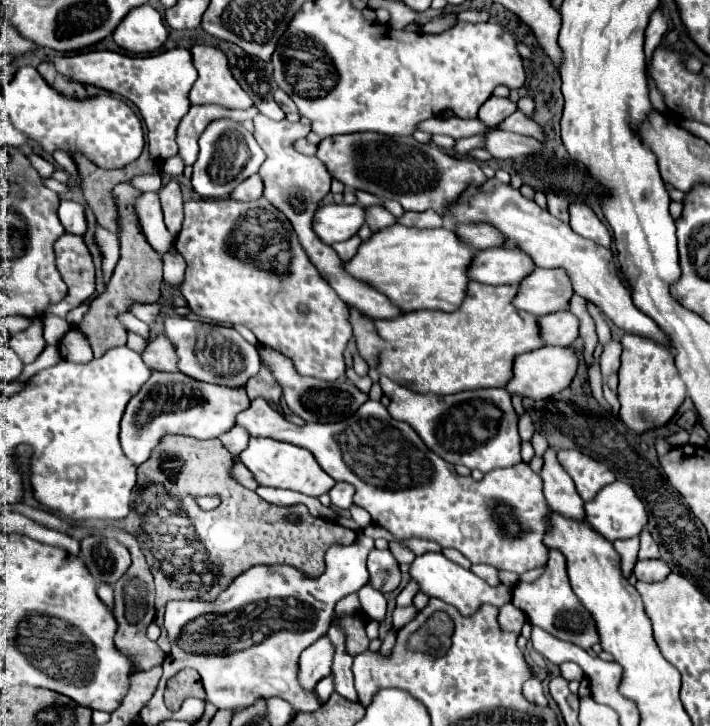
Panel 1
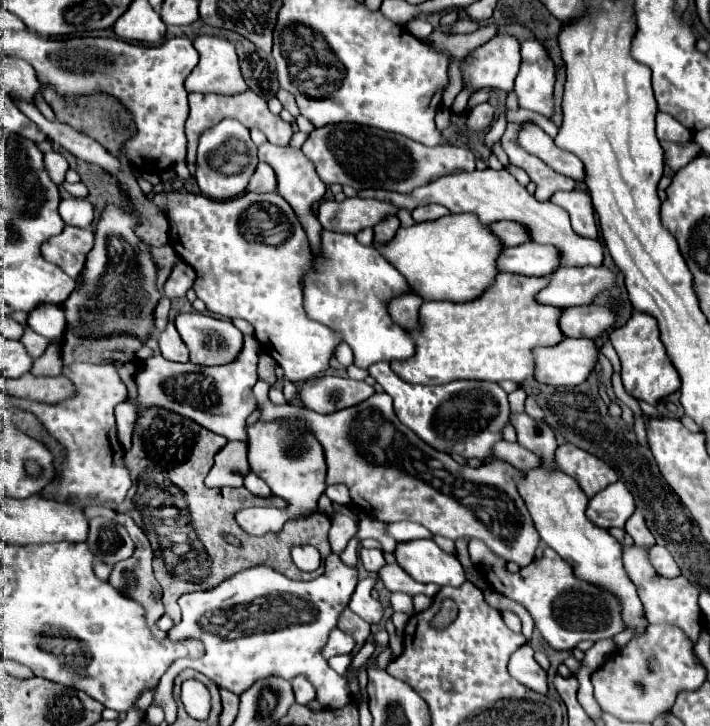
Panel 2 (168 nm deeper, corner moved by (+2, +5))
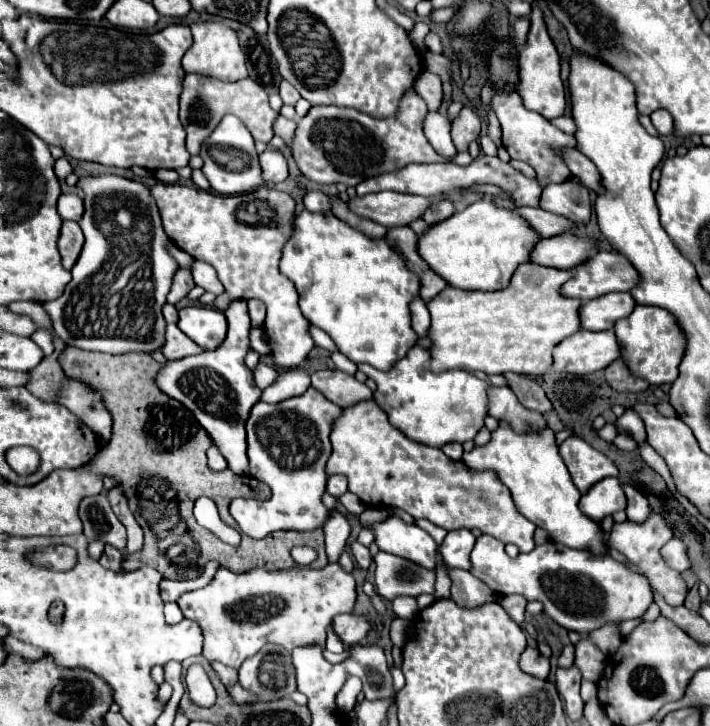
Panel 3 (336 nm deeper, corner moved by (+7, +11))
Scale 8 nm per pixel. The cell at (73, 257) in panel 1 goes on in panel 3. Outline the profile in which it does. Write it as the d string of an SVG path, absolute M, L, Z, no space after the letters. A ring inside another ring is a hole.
M63 221L57 245L59 245L61 259L63 259L63 267L69 271L75 265L75 261L81 253L81 247L83 247L83 233L81 233L79 223Z

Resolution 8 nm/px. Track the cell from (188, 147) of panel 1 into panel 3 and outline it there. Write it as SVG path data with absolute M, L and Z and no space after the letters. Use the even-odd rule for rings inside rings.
M195 73L185 75L179 119L181 119L181 123L187 131L187 151L189 151L189 155L199 153L199 147L201 147L203 139L209 137L209 133L215 129L215 125L227 113L237 115L255 139L265 141L265 143L269 143L273 139L273 123L279 117L279 113L269 107L267 93L263 91L263 87L257 81L247 77L243 81L225 83L225 81L215 81L213 77L199 77Z

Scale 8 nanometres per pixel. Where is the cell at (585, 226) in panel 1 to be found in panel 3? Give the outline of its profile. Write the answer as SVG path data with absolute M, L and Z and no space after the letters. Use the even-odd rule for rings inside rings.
M577 179L551 183L543 189L541 209L569 219L575 227L585 227L591 217L589 191Z

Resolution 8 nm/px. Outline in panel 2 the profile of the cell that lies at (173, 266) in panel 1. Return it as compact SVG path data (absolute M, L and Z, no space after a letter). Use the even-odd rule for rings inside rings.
M180 261L178 265L174 265L172 275L168 277L166 285L164 285L164 293L168 299L178 299L178 297L186 297L186 291L192 289L192 283L196 279L196 273L192 271L192 267L188 267L188 263Z

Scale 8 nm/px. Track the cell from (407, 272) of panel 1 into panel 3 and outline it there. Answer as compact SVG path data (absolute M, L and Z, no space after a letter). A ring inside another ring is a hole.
M483 199L423 231L417 241L417 253L449 287L463 291L497 291L507 287L515 267L529 259L535 239L539 239L535 231L531 231L515 211L495 207Z

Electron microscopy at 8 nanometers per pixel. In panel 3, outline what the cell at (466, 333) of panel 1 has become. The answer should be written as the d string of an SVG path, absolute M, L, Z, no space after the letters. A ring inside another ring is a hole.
M521 263L509 285L505 289L499 289L499 291L461 291L461 289L443 289L437 297L433 297L431 301L427 301L427 309L431 313L431 327L429 327L429 341L431 341L431 347L429 347L429 353L431 353L431 359L427 361L427 369L433 371L433 373L441 373L441 371L451 371L451 369L463 369L463 371L483 371L487 375L503 375L503 373L519 373L519 375L543 375L549 367L551 367L551 349L555 347L555 343L563 341L565 337L569 337L571 333L575 333L579 329L579 307L581 307L581 301L579 299L567 299L567 297L561 297L557 291L559 287L571 277L569 271L561 271L561 269L553 269L553 267L541 267L541 265L535 265L535 263Z

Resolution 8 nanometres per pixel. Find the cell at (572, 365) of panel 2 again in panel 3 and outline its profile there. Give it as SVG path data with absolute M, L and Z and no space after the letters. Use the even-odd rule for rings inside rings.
M579 329L571 337L555 345L551 371L585 375L605 369L611 361L619 357L621 353L613 331L593 333Z

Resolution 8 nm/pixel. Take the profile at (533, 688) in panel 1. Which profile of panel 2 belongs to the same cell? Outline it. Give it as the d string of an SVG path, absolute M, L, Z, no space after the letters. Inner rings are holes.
M526 643L522 645L510 659L508 671L512 677L516 677L522 685L538 691L538 693L546 693L548 691L548 681L546 681L546 671L536 663L534 659L534 651L532 647Z

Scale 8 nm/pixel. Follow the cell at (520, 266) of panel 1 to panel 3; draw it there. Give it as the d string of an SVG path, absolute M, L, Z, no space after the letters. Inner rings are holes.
M557 235L557 237L539 239L529 253L529 261L543 267L555 267L567 271L587 261L595 251L597 243L589 237Z

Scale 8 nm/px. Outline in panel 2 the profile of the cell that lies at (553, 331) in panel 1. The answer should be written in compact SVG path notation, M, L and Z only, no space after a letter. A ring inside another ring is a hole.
M580 305L562 311L560 329L564 337L600 337L616 323L616 309L604 305Z

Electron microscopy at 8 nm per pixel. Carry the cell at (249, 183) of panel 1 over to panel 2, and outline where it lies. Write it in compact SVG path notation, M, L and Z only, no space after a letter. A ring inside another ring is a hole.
M258 163L256 173L250 179L248 191L254 191L254 193L276 191L276 173L272 171L272 167L268 163Z

